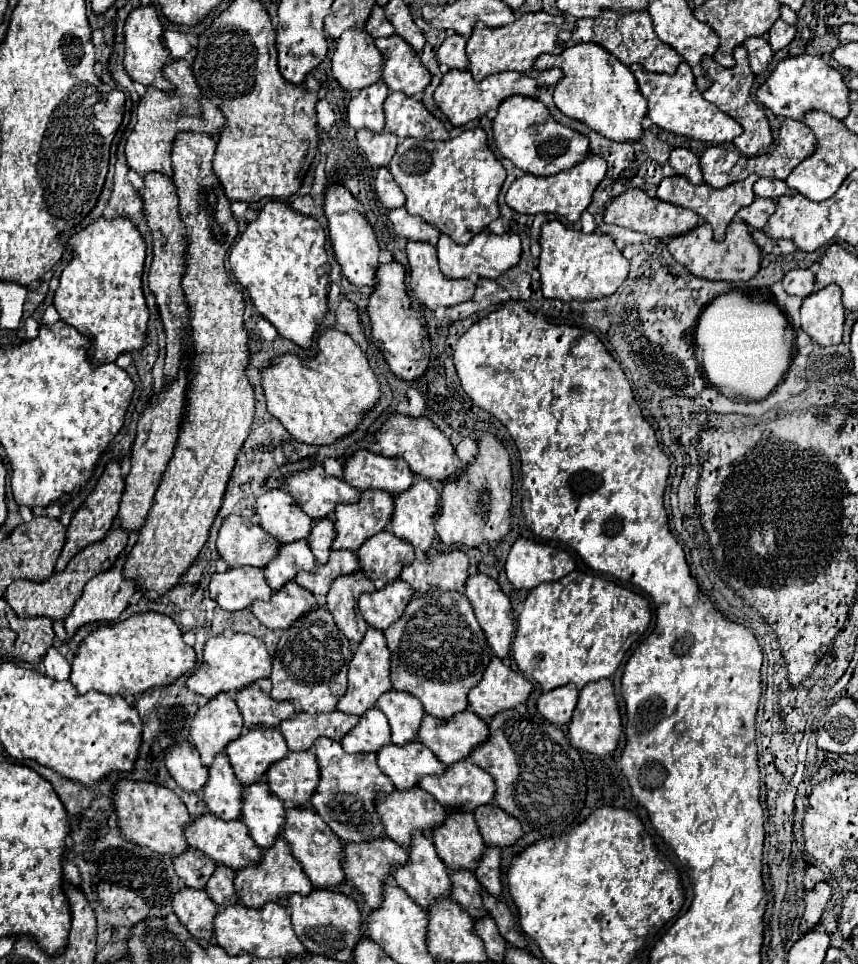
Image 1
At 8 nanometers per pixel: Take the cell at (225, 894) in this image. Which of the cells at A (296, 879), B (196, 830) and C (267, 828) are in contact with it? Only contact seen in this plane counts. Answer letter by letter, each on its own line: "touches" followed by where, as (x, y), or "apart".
A: touches (234, 888)
B: touches (226, 867)
C: apart

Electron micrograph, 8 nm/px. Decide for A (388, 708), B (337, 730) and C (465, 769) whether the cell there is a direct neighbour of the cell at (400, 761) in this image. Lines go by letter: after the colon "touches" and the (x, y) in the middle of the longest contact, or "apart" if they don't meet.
A: touches (403, 744)
B: apart
C: touches (431, 774)

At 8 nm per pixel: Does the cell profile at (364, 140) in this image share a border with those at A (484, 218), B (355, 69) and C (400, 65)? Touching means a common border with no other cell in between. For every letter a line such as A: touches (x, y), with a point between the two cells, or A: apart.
A: touches (393, 154)
B: apart
C: apart

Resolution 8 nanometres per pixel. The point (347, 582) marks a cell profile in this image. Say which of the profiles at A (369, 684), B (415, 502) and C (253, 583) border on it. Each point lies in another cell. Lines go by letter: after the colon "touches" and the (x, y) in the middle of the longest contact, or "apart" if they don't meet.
A: touches (361, 638)
B: apart
C: apart

